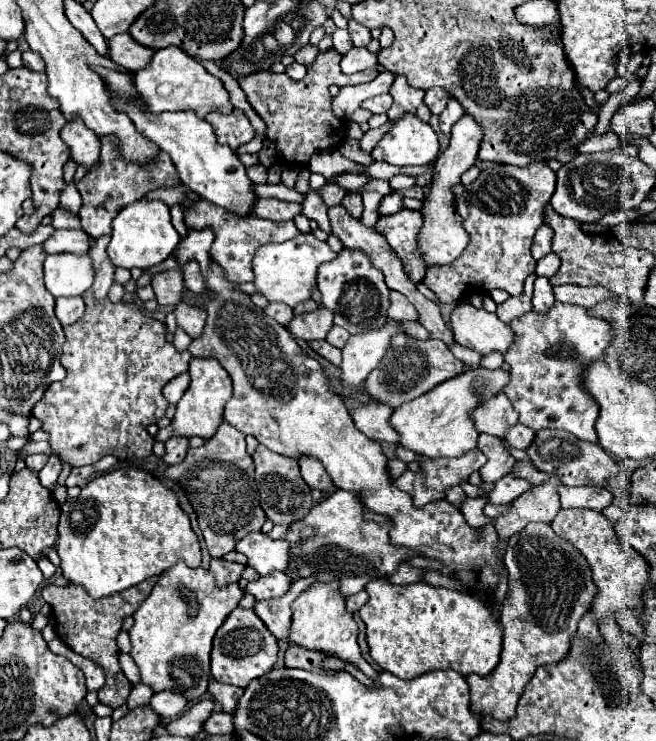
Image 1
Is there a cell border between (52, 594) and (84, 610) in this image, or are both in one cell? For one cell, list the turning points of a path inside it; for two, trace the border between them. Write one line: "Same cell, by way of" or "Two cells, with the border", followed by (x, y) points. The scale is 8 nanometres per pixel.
Same cell, by way of (68, 601)

